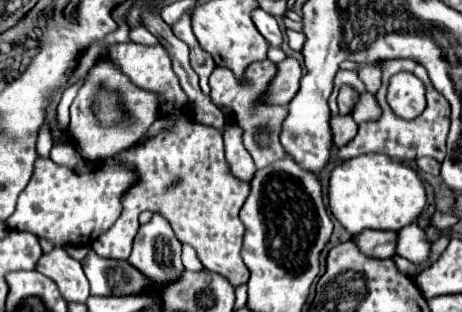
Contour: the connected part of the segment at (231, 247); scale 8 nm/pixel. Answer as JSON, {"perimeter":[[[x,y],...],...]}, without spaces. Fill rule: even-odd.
{"perimeter":[[[131,41],[117,43],[109,47],[107,61],[123,71],[133,85],[155,93],[159,115],[163,119],[173,119],[175,123],[171,129],[113,155],[123,165],[135,169],[141,179],[131,185],[131,193],[127,191],[123,195],[123,213],[115,225],[93,243],[93,251],[105,259],[127,259],[135,233],[139,231],[139,213],[153,211],[169,221],[181,243],[187,243],[197,251],[205,269],[223,275],[233,287],[243,285],[249,279],[249,273],[241,259],[245,227],[241,225],[239,209],[249,195],[249,183],[231,175],[223,153],[221,131],[193,121],[189,99],[181,89],[179,79],[171,69],[171,57],[161,43],[153,47]]]}

